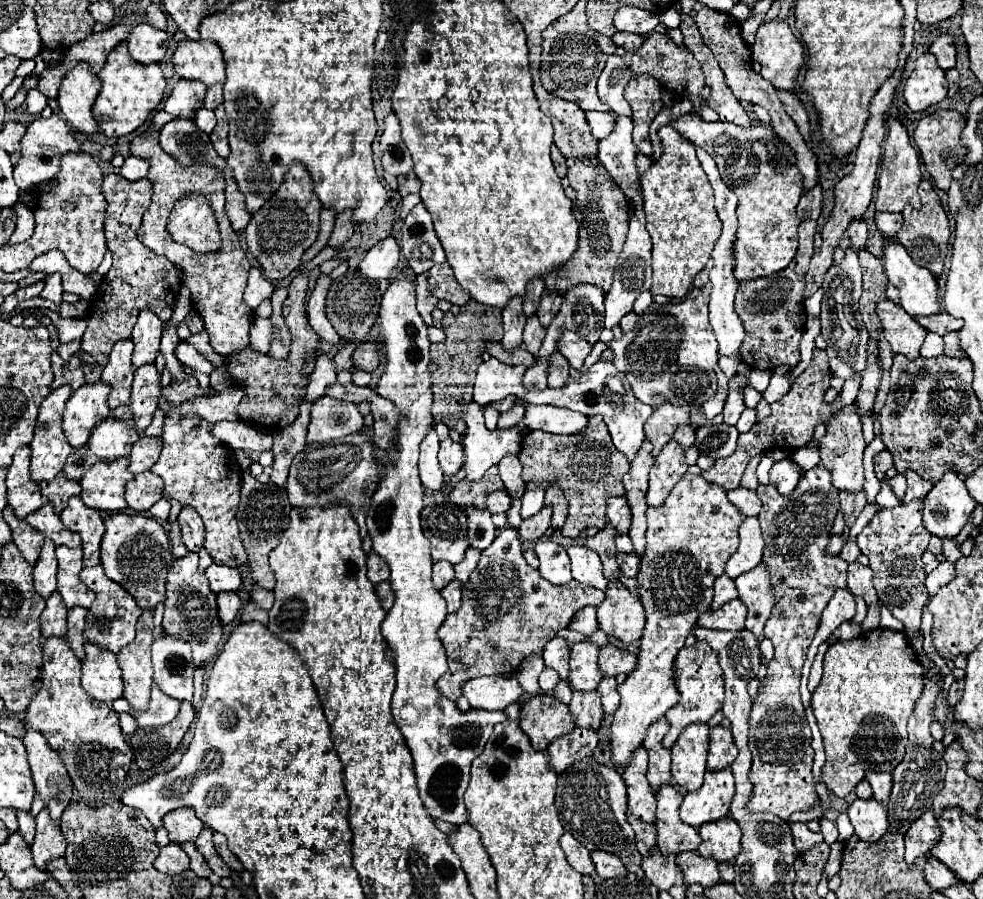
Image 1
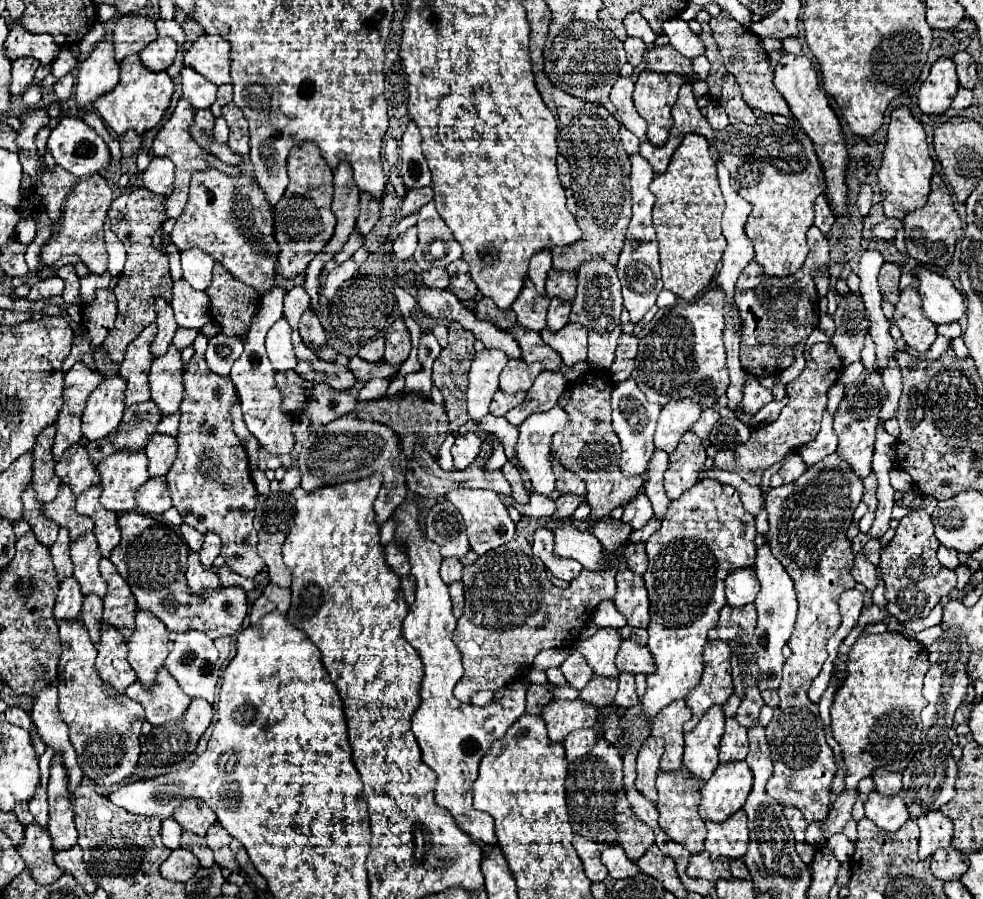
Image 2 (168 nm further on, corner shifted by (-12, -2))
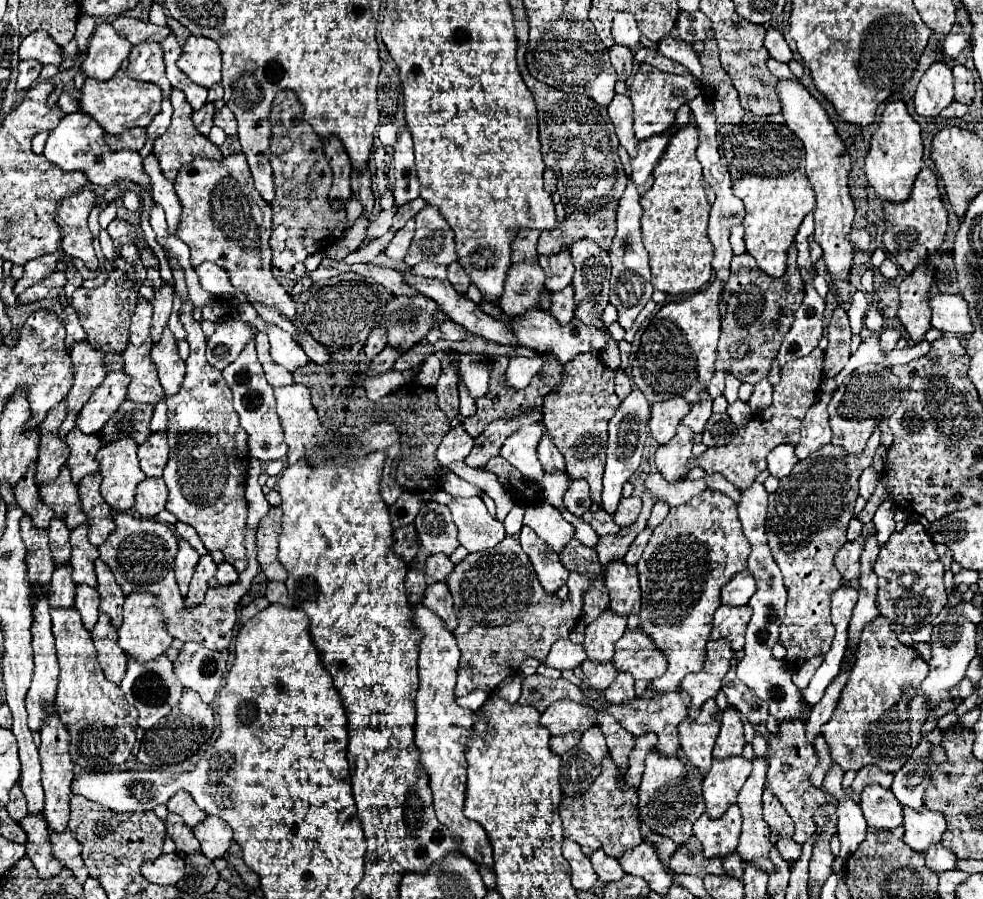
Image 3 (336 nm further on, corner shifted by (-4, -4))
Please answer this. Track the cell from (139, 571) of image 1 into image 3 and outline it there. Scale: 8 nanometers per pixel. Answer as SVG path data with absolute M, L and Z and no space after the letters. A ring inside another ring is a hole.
M117 513L115 517L115 531L107 537L103 545L99 545L99 557L105 561L105 565L113 571L117 585L125 595L131 593L151 593L155 597L155 607L165 619L167 631L171 637L177 637L181 641L195 641L205 643L207 649L223 651L231 645L233 639L233 627L237 623L237 603L239 599L249 591L253 577L259 573L259 561L257 561L257 531L249 525L245 525L245 549L249 565L239 575L239 583L233 585L219 585L209 587L207 597L203 603L195 607L187 607L185 597L179 593L179 587L175 583L175 553L177 553L177 537L175 533L155 519L131 515L131 513Z

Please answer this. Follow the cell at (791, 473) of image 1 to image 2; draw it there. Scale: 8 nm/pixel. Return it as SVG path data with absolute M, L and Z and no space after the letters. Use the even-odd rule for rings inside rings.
M791 453L791 455L787 455L787 457L781 461L779 475L783 477L785 483L791 483L791 481L795 481L799 475L803 475L805 469L807 469L807 465L803 463L801 455L799 455L799 453Z

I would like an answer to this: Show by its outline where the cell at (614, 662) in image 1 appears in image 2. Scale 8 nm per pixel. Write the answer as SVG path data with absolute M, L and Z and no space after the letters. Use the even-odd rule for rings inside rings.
M623 639L621 643L621 649L619 649L619 655L615 659L615 665L619 671L629 671L629 673L655 673L657 667L655 667L655 659L649 651L649 647L645 645L637 645L629 639Z

